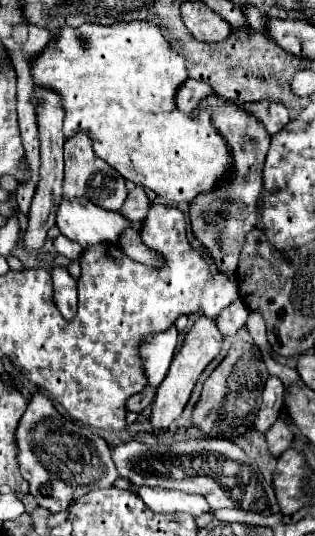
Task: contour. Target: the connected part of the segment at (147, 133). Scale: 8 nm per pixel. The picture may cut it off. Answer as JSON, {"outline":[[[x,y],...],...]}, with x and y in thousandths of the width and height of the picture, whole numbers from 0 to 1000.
{"outline":[[[413,39],[413,43],[267,43],[254,50],[203,50],[184,73],[152,80],[146,99],[108,114],[108,177],[114,200],[121,170],[165,166],[197,181],[210,207],[203,252],[229,256],[248,244],[286,248],[298,285],[362,312],[400,338],[483,353],[533,382],[610,379],[629,364],[673,360],[724,334],[737,315],[737,278],[711,256],[679,241],[667,211],[641,207],[629,218],[590,215],[559,200],[559,170],[597,147],[584,106],[540,84],[489,39]]]}

